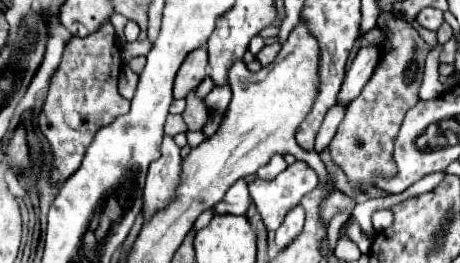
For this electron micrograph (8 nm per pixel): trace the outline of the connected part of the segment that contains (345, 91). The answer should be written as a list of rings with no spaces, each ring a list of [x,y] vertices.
[[[368,44],[368,46],[360,48],[350,70],[346,72],[342,90],[338,94],[338,102],[350,104],[350,100],[354,100],[354,96],[358,96],[358,92],[362,92],[362,88],[368,84],[370,76],[374,74],[374,68],[378,66],[380,58],[382,58],[382,50],[378,44]]]

